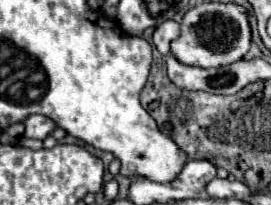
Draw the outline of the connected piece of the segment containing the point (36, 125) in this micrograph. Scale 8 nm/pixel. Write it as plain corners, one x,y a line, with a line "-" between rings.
28,115
24,121
24,137
28,139
44,139
48,133
52,133
52,129
56,127
48,117
44,115

